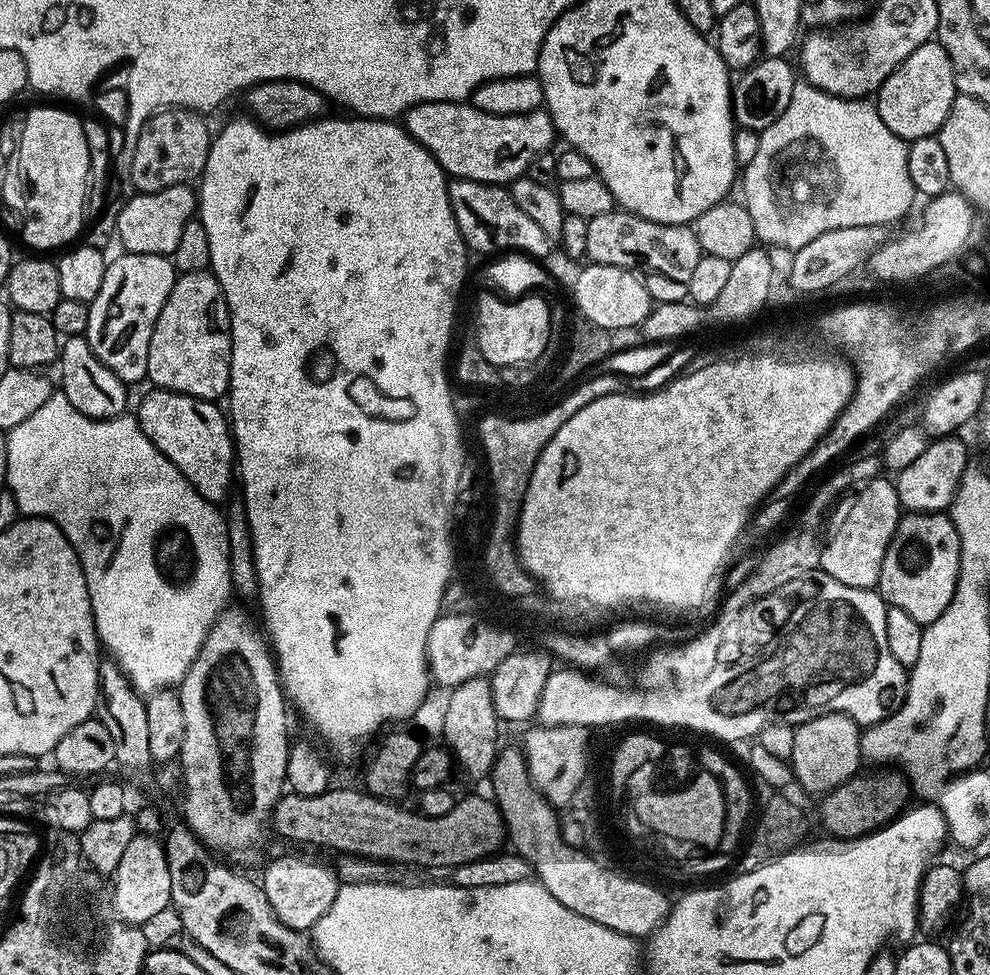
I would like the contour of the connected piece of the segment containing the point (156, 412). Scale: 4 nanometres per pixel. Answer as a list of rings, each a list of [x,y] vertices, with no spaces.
[[[153,387],[140,400],[140,409],[134,412],[139,420],[146,438],[178,466],[181,474],[202,494],[202,498],[213,502],[224,502],[229,499],[232,484],[234,488],[234,441],[230,431],[230,420],[225,409],[219,403],[187,396],[181,392],[171,392],[165,388]]]

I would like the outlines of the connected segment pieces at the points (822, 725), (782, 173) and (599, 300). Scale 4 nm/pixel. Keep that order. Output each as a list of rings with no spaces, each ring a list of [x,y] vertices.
[[[831,712],[825,716],[814,718],[805,724],[795,725],[794,750],[791,765],[795,783],[801,784],[808,792],[825,794],[834,791],[861,771],[860,755],[861,725],[855,724],[851,718],[841,712]]]
[[[798,82],[794,86],[790,106],[786,106],[782,118],[778,118],[778,122],[774,122],[770,126],[766,126],[759,135],[760,141],[754,158],[742,168],[742,184],[744,180],[742,202],[750,210],[750,218],[754,218],[757,241],[763,242],[765,245],[773,244],[776,248],[795,250],[806,246],[806,242],[811,242],[813,238],[818,238],[818,234],[826,234],[826,230],[838,230],[846,226],[889,226],[888,224],[894,223],[895,220],[902,219],[911,210],[912,203],[918,200],[916,188],[910,182],[910,170],[906,170],[908,144],[899,140],[892,133],[890,126],[886,126],[886,122],[882,122],[875,103],[869,102],[867,99],[843,100],[840,96],[831,96],[818,90],[813,84]]]
[[[591,262],[585,265],[572,284],[572,296],[576,299],[579,315],[600,328],[639,329],[640,323],[652,313],[654,307],[652,295],[646,290],[644,281],[636,273],[622,266],[606,266]]]

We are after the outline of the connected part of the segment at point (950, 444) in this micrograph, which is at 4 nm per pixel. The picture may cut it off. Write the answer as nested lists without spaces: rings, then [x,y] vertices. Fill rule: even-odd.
[[[953,434],[933,439],[926,446],[926,450],[922,450],[922,454],[918,454],[914,462],[910,462],[910,466],[906,466],[898,473],[894,483],[901,509],[910,512],[938,513],[951,509],[952,499],[956,497],[960,480],[970,468],[968,448],[959,440],[960,438],[959,435]]]

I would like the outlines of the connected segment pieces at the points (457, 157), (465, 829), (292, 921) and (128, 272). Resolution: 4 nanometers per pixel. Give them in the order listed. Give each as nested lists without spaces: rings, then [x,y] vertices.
[[[422,102],[416,104],[402,117],[402,126],[423,148],[444,167],[449,177],[458,180],[473,180],[483,184],[511,185],[527,173],[536,156],[549,151],[558,140],[556,127],[552,124],[547,111],[537,110],[522,114],[484,113],[471,102]]]
[[[336,786],[313,796],[300,796],[294,791],[289,791],[281,795],[279,802],[272,808],[271,831],[275,835],[277,832],[284,840],[293,840],[296,844],[317,844],[320,848],[329,848],[330,851],[336,852],[335,854],[365,856],[368,860],[382,860],[401,866],[417,864],[420,868],[446,868],[446,870],[453,870],[463,863],[495,856],[501,851],[500,843],[505,843],[504,817],[487,795],[486,797],[461,795],[456,801],[454,810],[450,810],[450,814],[441,814],[440,817],[434,818],[425,816],[419,810],[411,812],[410,809],[403,808],[403,803],[385,800],[364,790],[359,791]]]
[[[280,856],[264,872],[262,887],[266,898],[272,901],[274,914],[286,926],[290,926],[296,932],[307,933],[326,914],[326,910],[334,904],[334,898],[338,894],[342,881],[331,867],[319,864],[316,860],[311,860],[308,856]]]
[[[124,252],[117,260],[108,260],[108,269],[102,278],[102,287],[88,305],[88,331],[90,346],[98,359],[124,383],[133,386],[148,374],[150,334],[162,306],[177,278],[175,264],[158,254]]]

